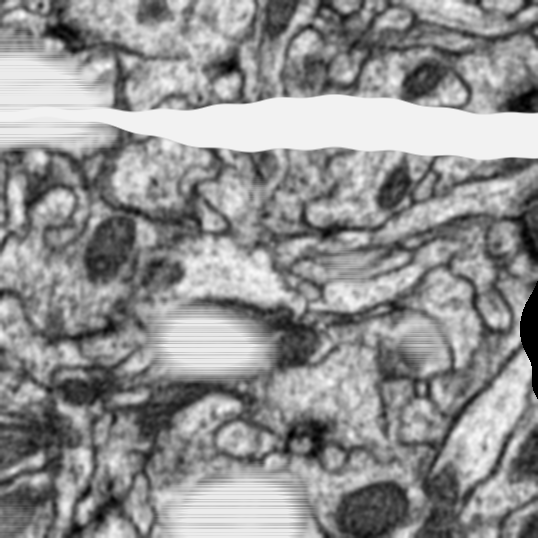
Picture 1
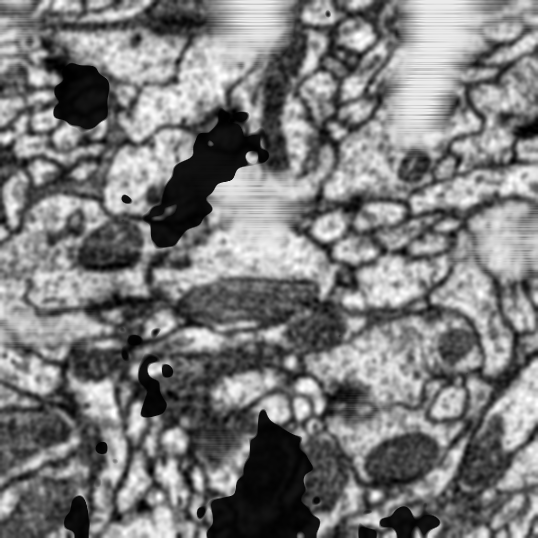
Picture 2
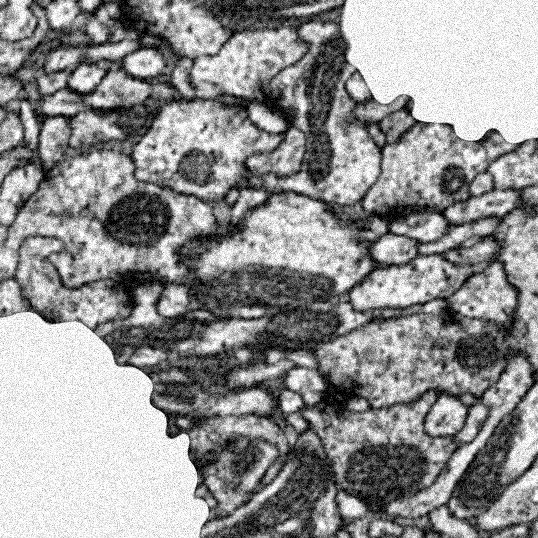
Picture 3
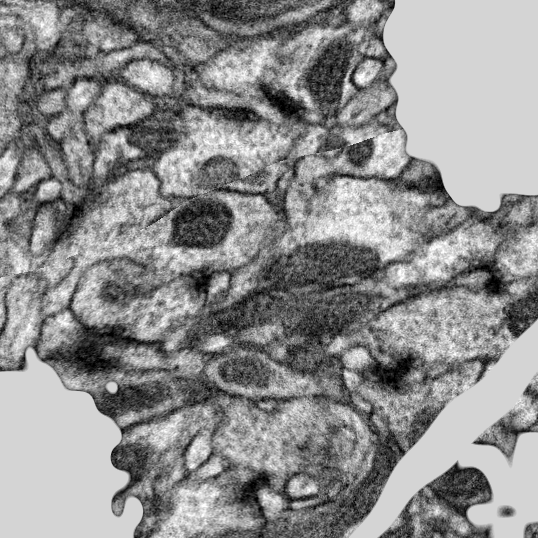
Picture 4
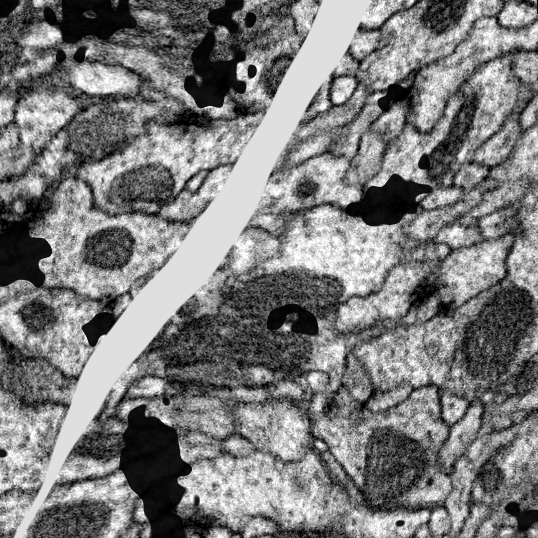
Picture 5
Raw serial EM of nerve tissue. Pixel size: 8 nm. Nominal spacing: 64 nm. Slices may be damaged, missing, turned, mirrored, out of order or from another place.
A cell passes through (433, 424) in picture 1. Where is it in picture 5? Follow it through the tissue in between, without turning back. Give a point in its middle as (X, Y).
(452, 410)

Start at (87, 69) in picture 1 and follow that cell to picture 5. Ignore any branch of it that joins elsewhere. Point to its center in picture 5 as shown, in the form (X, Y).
(96, 80)

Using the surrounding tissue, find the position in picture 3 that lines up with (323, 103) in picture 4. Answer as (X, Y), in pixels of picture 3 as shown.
(315, 106)

